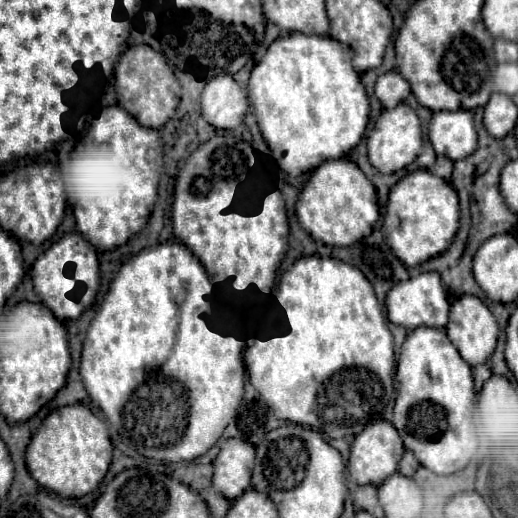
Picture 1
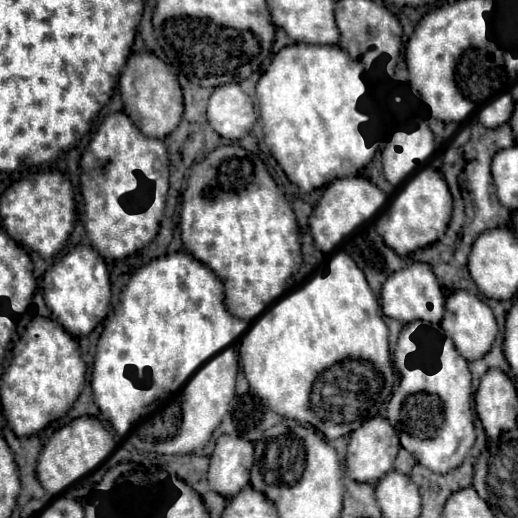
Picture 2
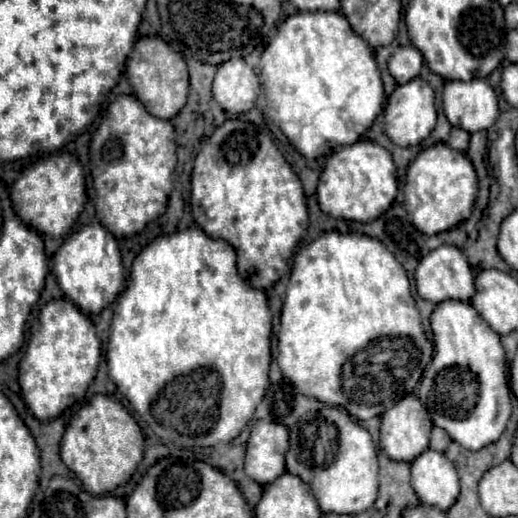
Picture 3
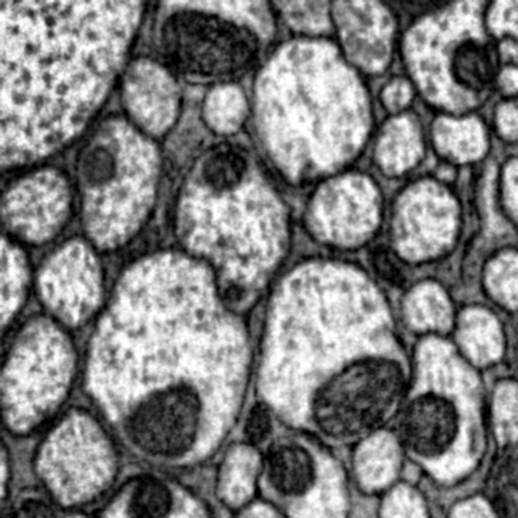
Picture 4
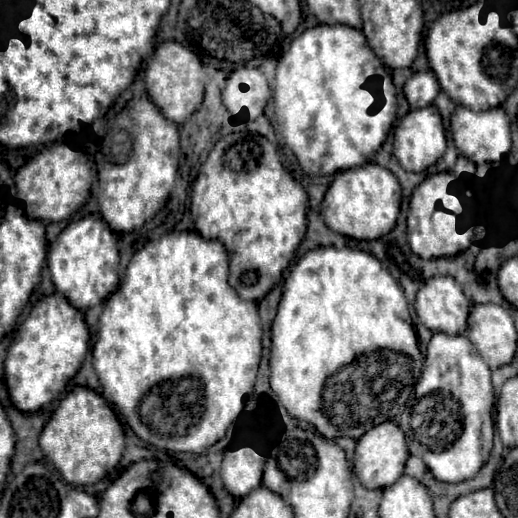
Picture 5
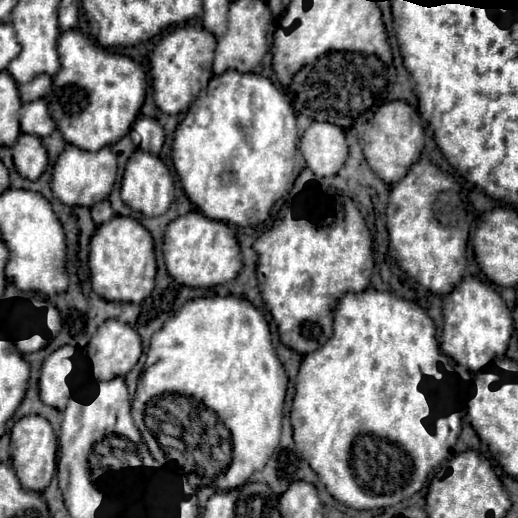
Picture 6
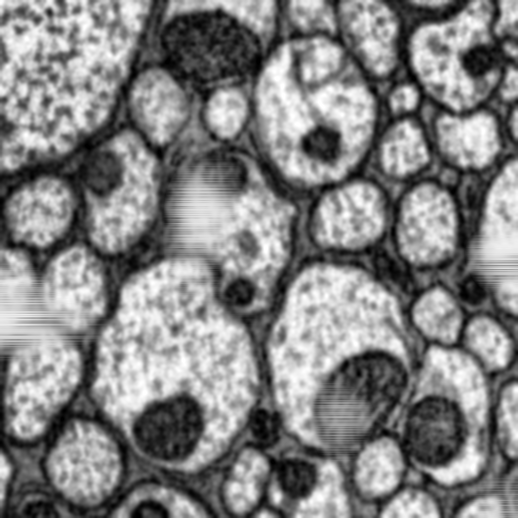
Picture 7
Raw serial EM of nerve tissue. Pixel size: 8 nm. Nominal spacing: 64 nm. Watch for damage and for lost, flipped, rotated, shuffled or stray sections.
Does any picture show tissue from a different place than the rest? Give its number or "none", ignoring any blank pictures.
none

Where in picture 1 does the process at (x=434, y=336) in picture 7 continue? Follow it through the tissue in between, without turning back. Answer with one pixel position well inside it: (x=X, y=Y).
(x=418, y=302)

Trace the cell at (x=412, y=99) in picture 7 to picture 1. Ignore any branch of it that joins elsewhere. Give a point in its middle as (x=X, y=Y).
(x=392, y=89)

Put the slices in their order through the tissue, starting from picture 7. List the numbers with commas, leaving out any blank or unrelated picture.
7, 6, 5, 4, 3, 2, 1

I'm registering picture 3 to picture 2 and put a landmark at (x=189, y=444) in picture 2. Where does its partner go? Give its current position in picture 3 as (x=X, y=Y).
(x=224, y=433)

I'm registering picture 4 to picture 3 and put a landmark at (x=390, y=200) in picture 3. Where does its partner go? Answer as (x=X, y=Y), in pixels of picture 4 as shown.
(x=373, y=228)

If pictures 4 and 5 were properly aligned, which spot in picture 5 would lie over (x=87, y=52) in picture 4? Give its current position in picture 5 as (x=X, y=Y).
(x=111, y=30)

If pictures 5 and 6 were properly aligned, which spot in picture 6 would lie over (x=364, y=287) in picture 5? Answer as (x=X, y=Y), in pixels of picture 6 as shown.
(x=196, y=333)

